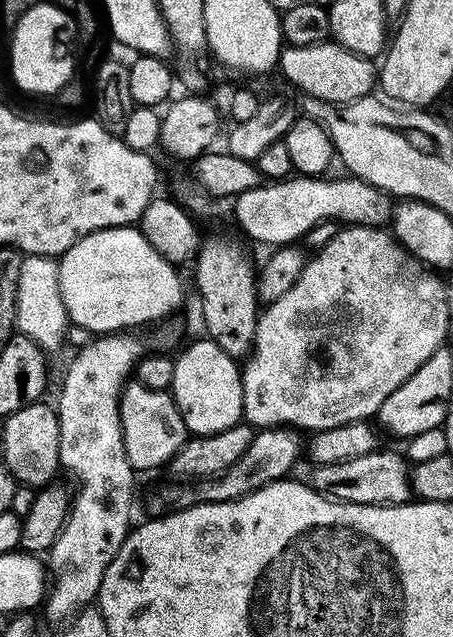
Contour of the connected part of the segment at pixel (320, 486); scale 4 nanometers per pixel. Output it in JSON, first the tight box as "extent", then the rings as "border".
{"extent":[311,450,413,504],"border":[[[378,450],[363,454],[363,458],[351,458],[338,464],[323,464],[312,469],[311,486],[316,492],[339,500],[342,504],[407,504],[413,496],[413,485],[409,482],[411,464],[402,453],[401,456],[397,452]]]}

